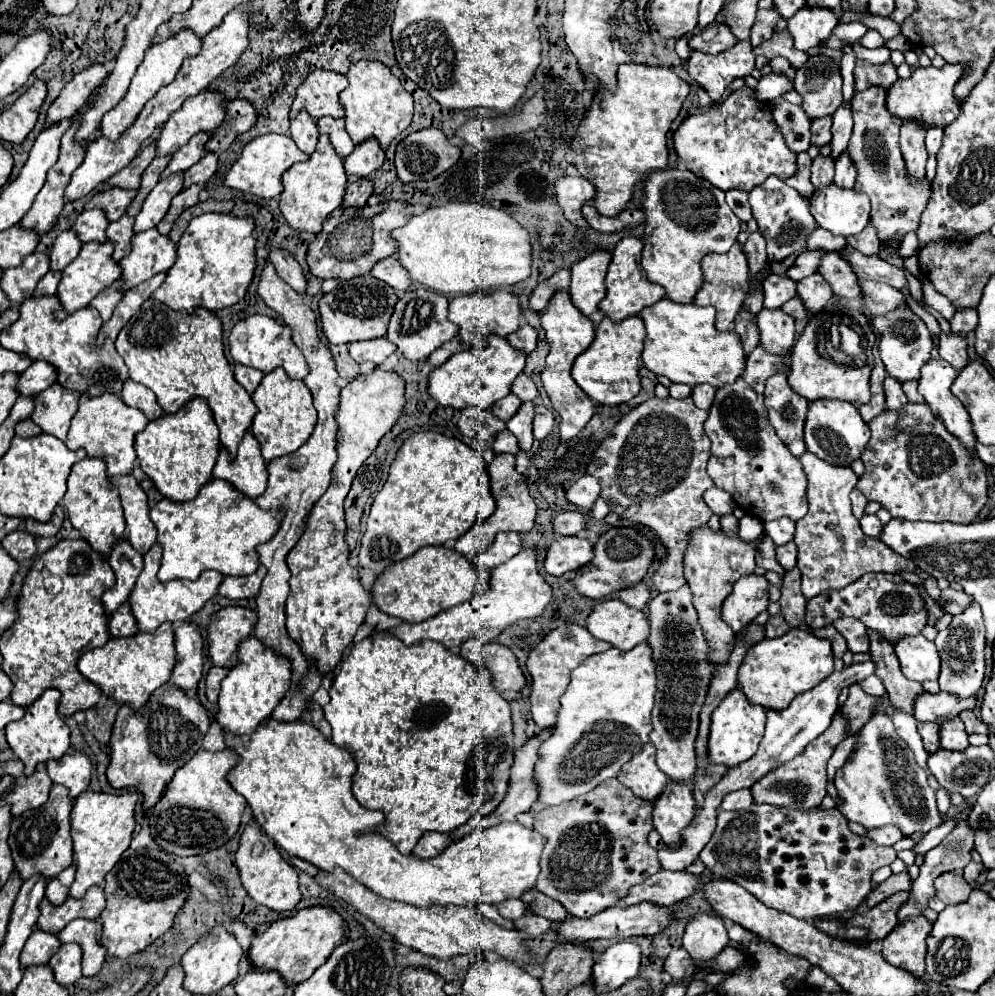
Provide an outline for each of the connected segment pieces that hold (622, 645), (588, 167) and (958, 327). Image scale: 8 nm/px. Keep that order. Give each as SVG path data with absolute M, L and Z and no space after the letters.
M620 600L600 602L586 620L586 628L594 638L604 640L620 650L630 650L648 640L648 618Z
M624 64L616 76L618 86L614 92L596 90L592 106L580 124L580 138L572 140L572 150L576 152L572 164L596 186L594 206L604 216L616 216L626 210L636 184L648 172L668 168L666 134L690 94L688 82L660 66Z
M974 308L956 310L956 314L950 318L952 332L972 332L976 326L978 326L978 314Z

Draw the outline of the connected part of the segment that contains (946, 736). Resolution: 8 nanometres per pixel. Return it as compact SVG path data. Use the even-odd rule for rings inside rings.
M952 718L946 724L942 724L940 730L940 744L946 750L964 750L968 748L968 734L964 730L964 722L960 718Z

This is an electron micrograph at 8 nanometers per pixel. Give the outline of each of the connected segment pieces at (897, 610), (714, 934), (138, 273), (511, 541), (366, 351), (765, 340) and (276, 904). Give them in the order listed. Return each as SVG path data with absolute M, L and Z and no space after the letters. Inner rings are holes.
M870 572L864 574L860 580L852 582L842 590L826 590L816 598L808 600L806 604L806 624L814 630L832 624L836 618L852 616L866 624L866 628L876 630L888 640L892 646L904 636L916 636L928 624L928 610L926 602L920 596L916 584L906 582L898 574L884 574L884 572Z
M694 916L684 932L684 948L694 958L698 970L702 962L714 960L728 946L728 930L718 916Z
M158 228L134 234L134 238L132 238L132 252L126 258L120 260L124 290L128 290L132 286L136 286L136 284L152 278L158 272L166 272L172 266L174 258L176 258L176 244L172 240L168 240L168 236L160 234Z
M500 532L500 534L496 534L496 540L492 542L492 546L488 546L482 554L474 556L472 562L474 562L476 568L490 572L492 568L506 562L508 558L512 558L520 550L522 550L520 534L516 534L516 532Z
M388 338L352 342L348 344L348 348L350 348L350 356L356 362L372 362L372 364L382 364L396 350L396 346L388 342Z
M762 308L756 318L758 318L758 330L760 330L760 344L768 352L784 354L794 346L796 342L794 320L782 308L780 310Z
M250 818L250 822L246 824L246 828L240 836L236 864L240 870L242 886L246 888L250 898L254 898L258 904L262 904L270 910L276 910L276 912L284 912L284 910L292 910L300 902L302 896L298 890L298 872L294 870L294 866L290 866L282 858L276 844L264 834L264 830L256 822L256 818ZM258 846L262 846L262 850L258 850Z

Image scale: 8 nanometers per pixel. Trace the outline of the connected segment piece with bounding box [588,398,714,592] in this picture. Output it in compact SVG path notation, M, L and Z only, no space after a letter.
M650 398L616 424L588 464L588 474L602 480L600 496L610 504L610 510L652 528L666 546L666 554L662 554L664 564L656 568L652 578L652 586L660 592L676 590L686 582L682 560L688 534L706 526L712 516L702 498L714 486L706 474L710 458L710 440L702 428L706 418L708 412L696 408L692 398Z

